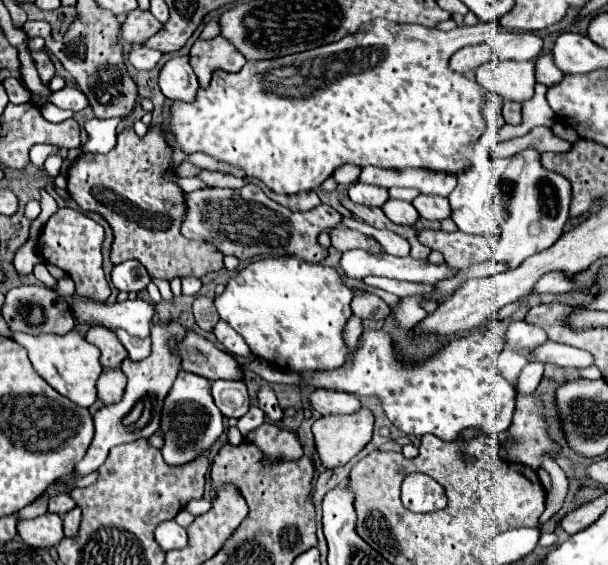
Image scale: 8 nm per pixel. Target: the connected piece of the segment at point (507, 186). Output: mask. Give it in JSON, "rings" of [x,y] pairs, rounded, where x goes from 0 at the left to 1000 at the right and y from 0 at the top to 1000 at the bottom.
{"rings":[[[863,264],[837,281],[817,285],[817,310],[824,331],[834,338],[834,356],[824,363],[821,395],[827,402],[827,423],[811,444],[814,462],[837,465],[840,476],[854,473],[870,451],[903,441],[926,412],[926,398],[936,384],[939,327],[929,313],[903,306],[887,288],[890,271],[883,264]]]}

